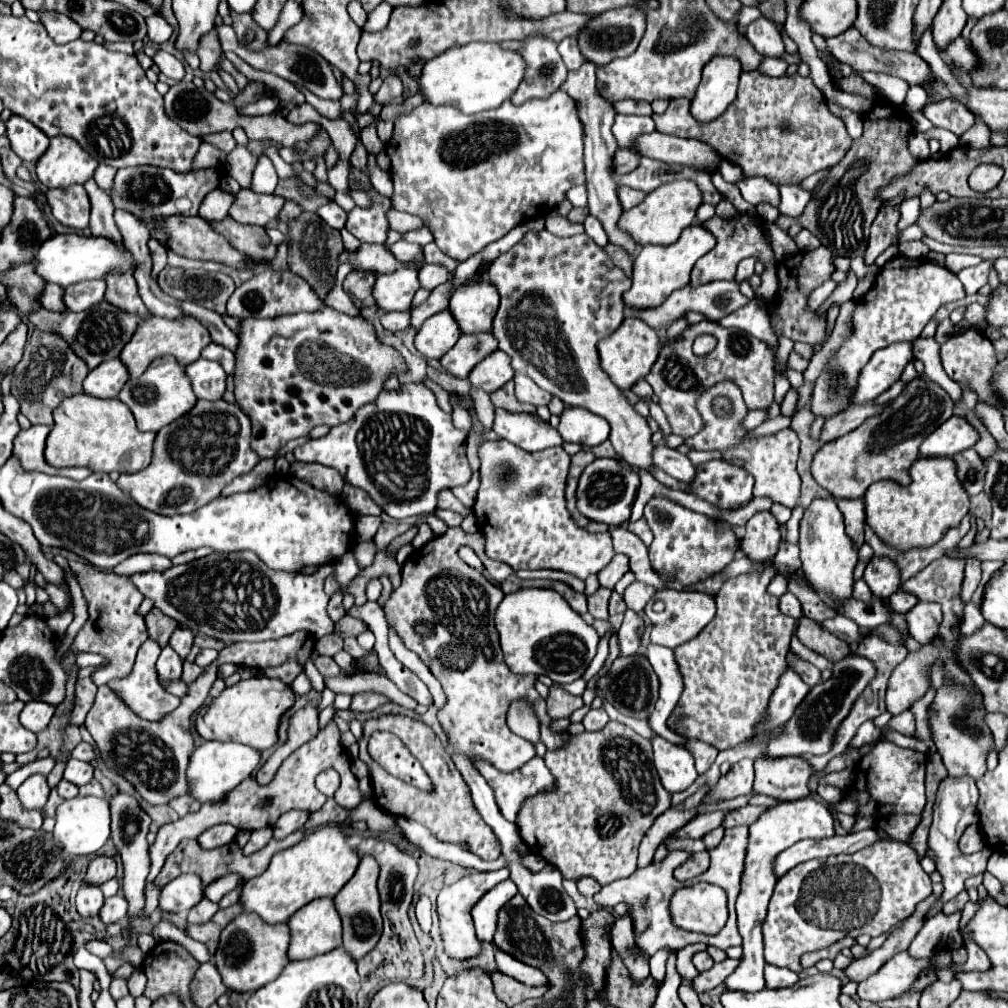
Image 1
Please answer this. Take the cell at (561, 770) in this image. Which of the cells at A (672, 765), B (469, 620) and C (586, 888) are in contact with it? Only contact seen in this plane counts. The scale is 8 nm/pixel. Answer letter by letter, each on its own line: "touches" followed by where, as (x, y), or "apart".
A: touches (657, 770)
B: touches (559, 747)
C: touches (591, 877)

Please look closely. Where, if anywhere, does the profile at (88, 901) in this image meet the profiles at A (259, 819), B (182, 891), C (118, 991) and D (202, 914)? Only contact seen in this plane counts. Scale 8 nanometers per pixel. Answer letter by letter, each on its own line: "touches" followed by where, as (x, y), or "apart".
A: apart
B: apart
C: apart
D: apart

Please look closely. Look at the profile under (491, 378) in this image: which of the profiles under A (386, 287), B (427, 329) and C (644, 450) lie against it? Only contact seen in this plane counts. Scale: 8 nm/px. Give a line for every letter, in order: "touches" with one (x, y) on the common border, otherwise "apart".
A: apart
B: apart
C: touches (509, 357)

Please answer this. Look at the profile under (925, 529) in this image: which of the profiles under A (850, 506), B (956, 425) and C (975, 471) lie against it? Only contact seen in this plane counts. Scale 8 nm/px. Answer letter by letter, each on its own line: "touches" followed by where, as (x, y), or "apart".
A: touches (864, 510)
B: touches (935, 456)
C: touches (957, 477)

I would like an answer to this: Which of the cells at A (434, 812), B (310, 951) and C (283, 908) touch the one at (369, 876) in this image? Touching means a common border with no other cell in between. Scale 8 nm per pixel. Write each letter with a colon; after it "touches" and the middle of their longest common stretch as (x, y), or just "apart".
A: apart
B: touches (340, 921)
C: touches (349, 880)

